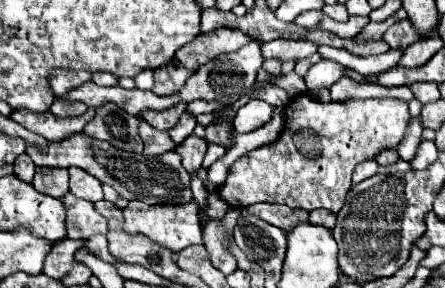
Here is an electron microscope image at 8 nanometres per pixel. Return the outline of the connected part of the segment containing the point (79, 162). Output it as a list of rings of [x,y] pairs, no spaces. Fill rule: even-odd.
[[[79,132],[73,136],[67,136],[59,142],[49,142],[47,150],[41,146],[29,146],[25,154],[37,164],[37,166],[57,166],[57,168],[69,168],[77,166],[101,180],[103,184],[113,186],[119,196],[127,200],[145,200],[145,204],[183,204],[191,200],[191,188],[189,188],[189,176],[185,168],[181,166],[181,156],[171,150],[155,158],[147,158],[145,154],[135,152],[123,152],[115,148],[109,142],[95,140],[93,136]]]

